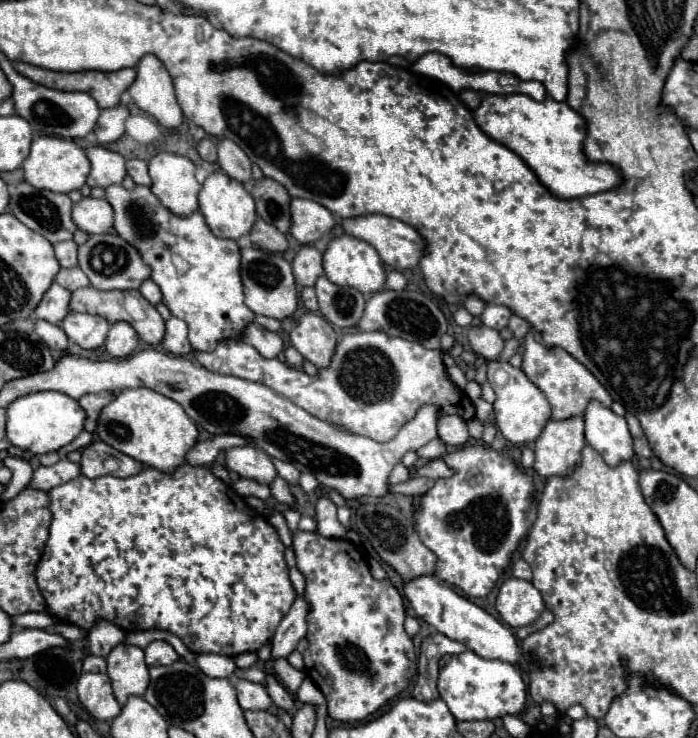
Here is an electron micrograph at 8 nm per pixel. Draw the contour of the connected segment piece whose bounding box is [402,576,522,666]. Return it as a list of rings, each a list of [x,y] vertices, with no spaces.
[[[418,576],[412,580],[404,580],[402,590],[404,590],[404,596],[408,598],[408,602],[412,604],[416,616],[422,618],[424,622],[428,622],[430,626],[434,626],[444,636],[466,644],[466,648],[470,648],[472,652],[476,652],[482,658],[504,660],[508,664],[518,666],[518,662],[522,658],[522,650],[518,648],[514,632],[508,626],[504,626],[502,622],[498,622],[494,616],[490,616],[486,610],[482,610],[480,606],[472,604],[464,596],[458,596],[452,588],[440,584],[434,576]]]

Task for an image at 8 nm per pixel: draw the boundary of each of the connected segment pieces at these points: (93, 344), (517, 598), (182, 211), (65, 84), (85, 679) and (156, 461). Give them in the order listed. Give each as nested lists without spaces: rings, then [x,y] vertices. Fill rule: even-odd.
[[[70,312],[60,328],[66,332],[68,340],[78,344],[84,350],[94,350],[104,344],[106,334],[110,330],[110,322],[104,320],[102,316],[92,316],[92,314],[78,314]]]
[[[508,578],[500,586],[496,598],[496,610],[508,626],[520,628],[532,624],[536,616],[542,614],[544,600],[532,582]]]
[[[158,152],[150,158],[148,162],[148,172],[152,178],[152,186],[150,190],[160,198],[160,202],[172,210],[178,216],[188,216],[192,212],[198,210],[198,192],[200,192],[200,184],[194,178],[194,162],[186,156],[178,156],[172,152]]]
[[[16,62],[14,68],[22,76],[48,88],[88,92],[90,96],[94,96],[100,108],[118,106],[122,92],[134,82],[134,76],[136,76],[134,68],[122,68],[116,72],[98,72],[98,70],[50,72],[46,68],[38,68],[26,62]]]
[[[84,672],[78,678],[76,690],[78,690],[80,702],[96,720],[112,720],[118,716],[120,704],[112,694],[110,678],[106,674]]]
[[[124,388],[102,408],[96,434],[118,452],[124,452],[160,472],[172,472],[186,460],[186,452],[196,444],[198,428],[174,400],[150,388]]]

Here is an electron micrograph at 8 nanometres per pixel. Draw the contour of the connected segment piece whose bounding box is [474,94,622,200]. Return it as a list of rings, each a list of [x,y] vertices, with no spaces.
[[[486,94],[482,104],[474,110],[474,118],[484,134],[518,154],[556,198],[574,200],[614,190],[622,182],[622,174],[616,166],[586,158],[586,120],[576,110],[572,110],[568,102],[556,102],[552,98],[536,102],[522,94]]]

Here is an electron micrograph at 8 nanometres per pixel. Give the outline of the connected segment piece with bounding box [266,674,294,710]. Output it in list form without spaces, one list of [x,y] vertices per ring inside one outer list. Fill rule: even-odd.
[[[266,674],[266,690],[272,698],[272,702],[284,710],[290,710],[292,704],[294,704],[294,698],[292,694],[278,682],[278,678],[274,674]]]

